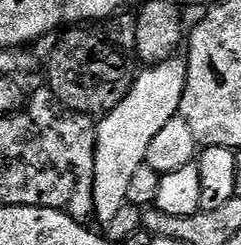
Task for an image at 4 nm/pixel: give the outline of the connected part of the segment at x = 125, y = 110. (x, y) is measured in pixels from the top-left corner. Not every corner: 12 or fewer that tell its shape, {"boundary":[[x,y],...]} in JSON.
{"boundary":[[177,55],[137,74],[96,125],[94,217],[110,225],[179,116]]}

